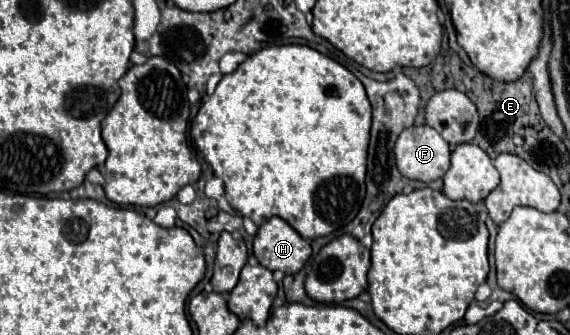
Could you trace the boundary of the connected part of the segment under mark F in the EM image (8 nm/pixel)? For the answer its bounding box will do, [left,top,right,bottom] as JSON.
[394,126,450,182]

